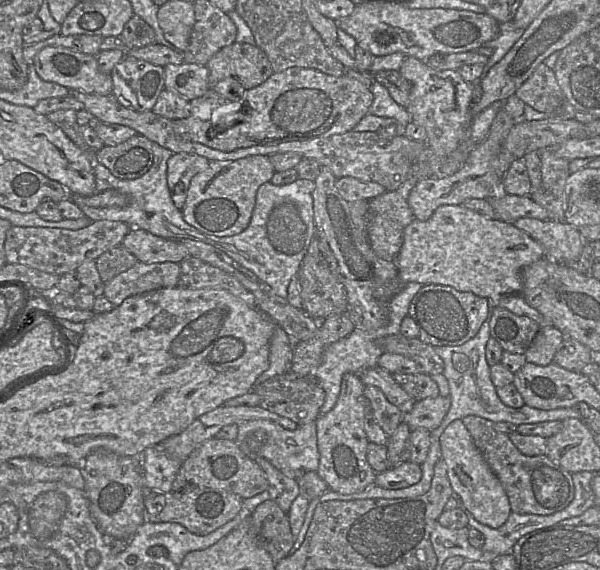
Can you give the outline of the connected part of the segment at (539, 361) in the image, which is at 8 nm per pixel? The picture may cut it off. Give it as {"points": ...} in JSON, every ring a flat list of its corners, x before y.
{"points":[[541,327,524,353,526,361,539,366,551,364,564,338,565,335,556,327]]}

